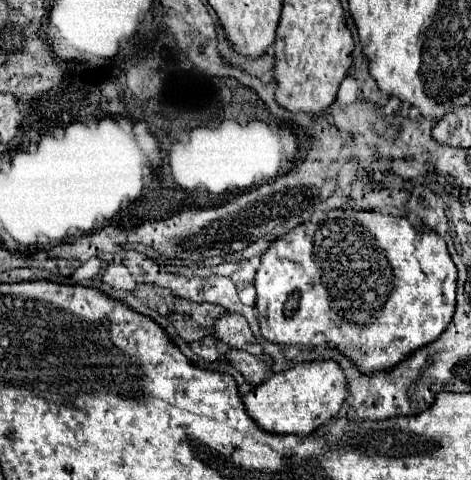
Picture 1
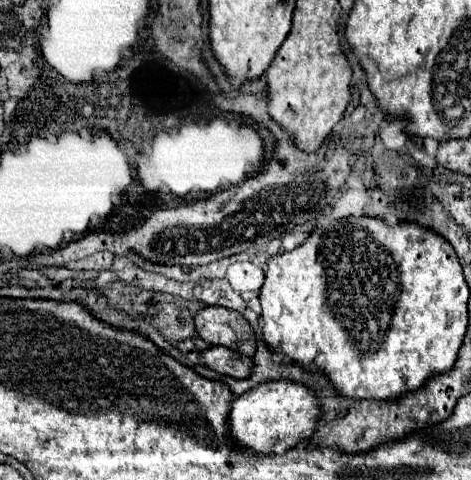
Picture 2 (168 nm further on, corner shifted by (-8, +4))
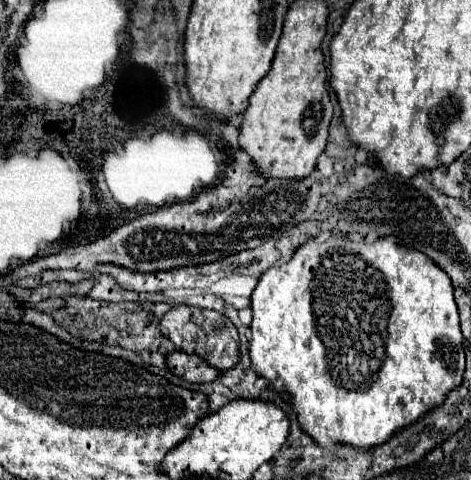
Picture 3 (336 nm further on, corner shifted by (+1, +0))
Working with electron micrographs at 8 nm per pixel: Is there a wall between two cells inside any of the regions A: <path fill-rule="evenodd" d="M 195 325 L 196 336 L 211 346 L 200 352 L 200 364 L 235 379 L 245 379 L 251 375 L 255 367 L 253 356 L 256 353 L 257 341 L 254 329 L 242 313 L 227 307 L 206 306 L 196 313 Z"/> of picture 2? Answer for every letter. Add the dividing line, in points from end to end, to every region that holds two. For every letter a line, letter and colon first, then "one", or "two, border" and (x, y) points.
A: two, border (211, 346), (227, 346), (237, 353), (252, 356)

